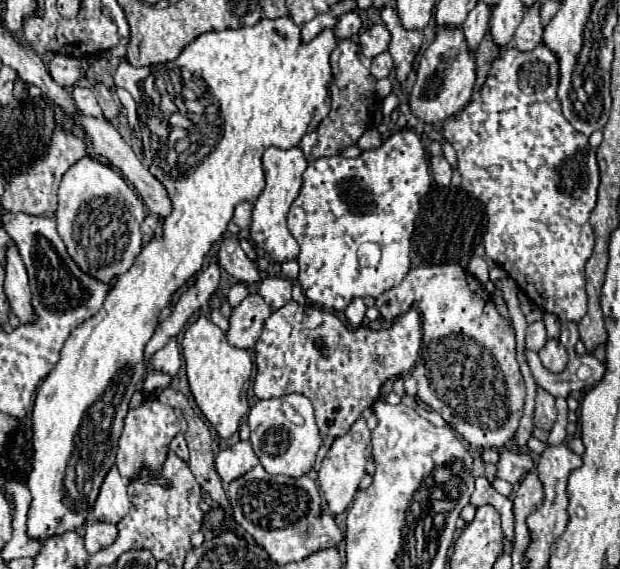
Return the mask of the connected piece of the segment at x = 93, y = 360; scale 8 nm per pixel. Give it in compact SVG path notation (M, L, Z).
M289 16L275 20L263 18L251 28L201 34L173 62L147 66L147 68L135 68L127 62L121 62L119 68L115 70L113 74L115 86L125 88L135 98L139 106L137 108L139 118L143 120L157 116L155 110L157 100L153 100L153 80L175 80L173 84L185 90L193 90L197 96L195 100L203 106L203 112L199 120L193 124L197 132L191 134L189 140L185 130L173 132L169 128L169 134L161 134L153 130L153 126L141 124L145 166L167 188L173 210L167 218L163 218L161 234L155 234L143 246L143 252L137 256L131 270L127 270L127 274L121 274L117 278L117 282L113 284L103 302L103 310L99 310L99 314L95 314L91 320L83 322L77 330L71 332L61 350L57 366L43 380L37 392L31 416L33 470L27 478L27 486L33 496L29 508L29 522L27 522L29 536L43 540L51 534L77 530L83 526L99 494L99 486L105 474L115 464L117 440L123 430L123 418L129 410L127 404L135 392L137 382L141 382L145 374L145 346L151 340L151 334L155 332L159 312L165 306L169 306L175 290L187 284L201 270L209 248L215 242L219 242L227 232L235 206L245 200L253 202L263 192L265 186L265 174L261 168L263 152L269 146L283 150L295 148L303 138L303 134L313 132L319 126L319 122L329 114L331 108L329 82L333 78L329 66L329 54L333 52L335 46L337 42L331 30L323 30L309 44L303 44L299 38L299 26L295 26Z

